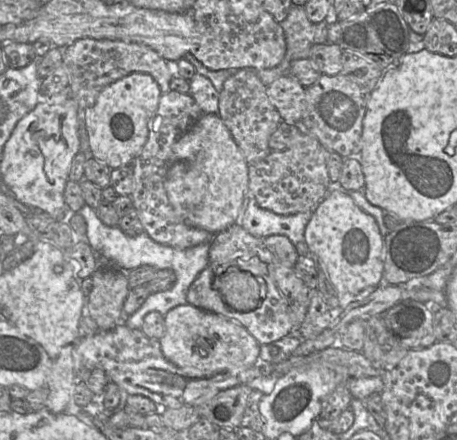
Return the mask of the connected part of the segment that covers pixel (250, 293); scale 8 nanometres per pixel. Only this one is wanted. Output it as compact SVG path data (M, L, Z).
M232 267L216 279L214 287L237 312L252 311L259 304L259 285L249 271Z

